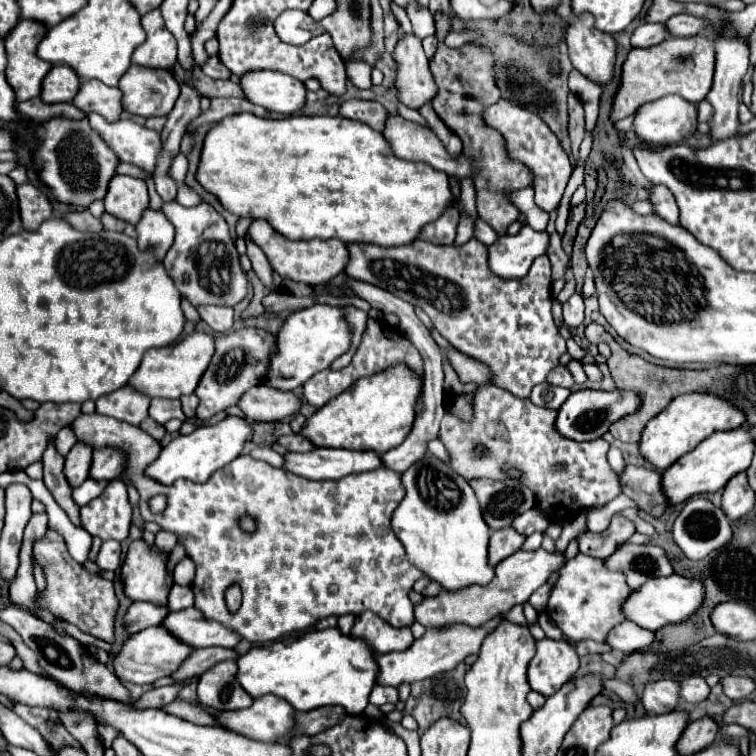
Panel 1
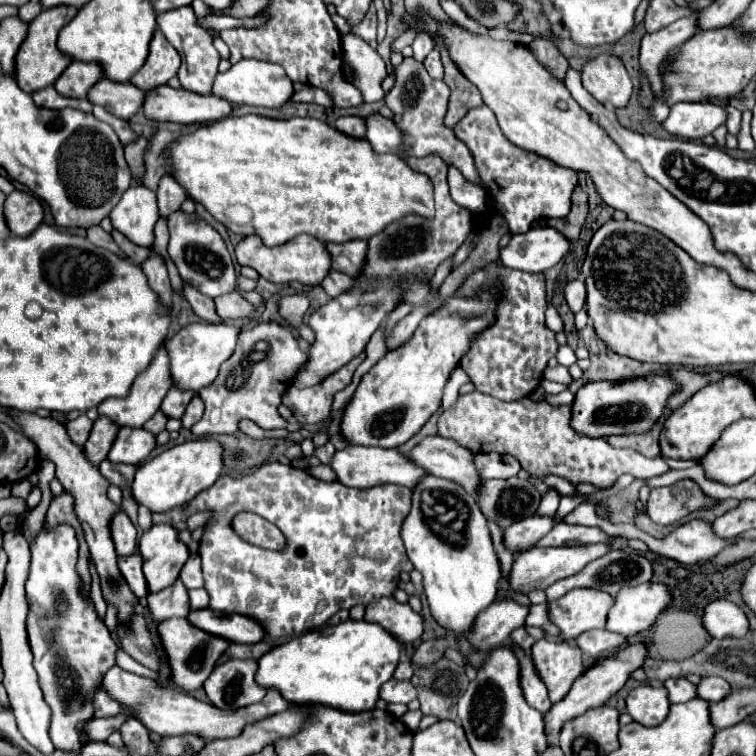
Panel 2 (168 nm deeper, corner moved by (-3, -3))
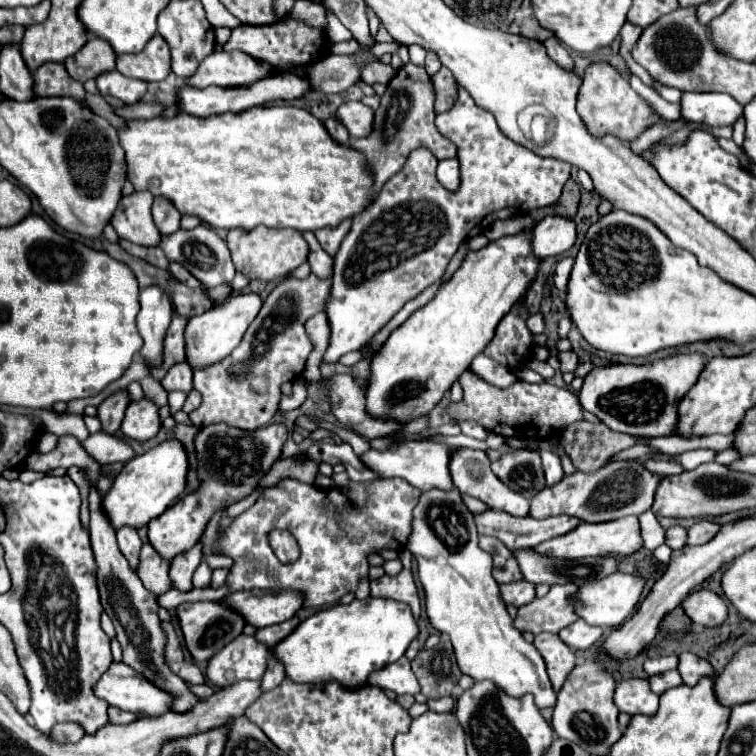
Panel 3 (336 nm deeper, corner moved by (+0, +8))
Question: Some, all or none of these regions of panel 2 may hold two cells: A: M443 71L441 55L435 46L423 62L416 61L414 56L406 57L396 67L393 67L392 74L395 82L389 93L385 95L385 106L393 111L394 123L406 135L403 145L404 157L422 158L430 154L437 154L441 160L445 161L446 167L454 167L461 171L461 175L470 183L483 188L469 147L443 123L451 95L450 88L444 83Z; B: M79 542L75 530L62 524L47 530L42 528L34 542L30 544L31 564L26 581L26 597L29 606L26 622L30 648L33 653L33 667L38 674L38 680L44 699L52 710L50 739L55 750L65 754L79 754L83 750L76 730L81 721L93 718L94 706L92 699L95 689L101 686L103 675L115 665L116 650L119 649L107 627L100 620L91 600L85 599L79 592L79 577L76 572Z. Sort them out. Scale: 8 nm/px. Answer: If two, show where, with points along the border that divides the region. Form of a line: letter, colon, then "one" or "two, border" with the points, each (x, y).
A: two, border (423, 62), (424, 68), (433, 78), (442, 80)
B: one

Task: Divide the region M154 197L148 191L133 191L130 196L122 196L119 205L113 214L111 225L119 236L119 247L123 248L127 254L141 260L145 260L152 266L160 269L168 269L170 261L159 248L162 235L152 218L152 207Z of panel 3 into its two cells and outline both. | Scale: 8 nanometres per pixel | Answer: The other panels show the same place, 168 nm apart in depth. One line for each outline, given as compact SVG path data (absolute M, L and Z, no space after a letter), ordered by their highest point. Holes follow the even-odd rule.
M133 191L130 196L122 196L113 214L111 225L120 239L141 247L158 247L162 240L157 226L152 218L154 197L148 191Z
M119 239L119 247L123 248L127 254L141 260L145 260L152 266L160 269L168 269L170 261L165 257L159 247L141 247L138 244L129 243L128 240Z

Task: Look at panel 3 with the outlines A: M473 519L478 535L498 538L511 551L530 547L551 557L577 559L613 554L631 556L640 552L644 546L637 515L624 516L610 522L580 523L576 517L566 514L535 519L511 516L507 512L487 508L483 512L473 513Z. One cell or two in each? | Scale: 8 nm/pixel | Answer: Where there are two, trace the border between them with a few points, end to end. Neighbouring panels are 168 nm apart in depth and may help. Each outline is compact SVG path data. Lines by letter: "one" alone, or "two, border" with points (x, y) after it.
A: two, border (580, 523), (563, 535), (557, 535), (533, 547)

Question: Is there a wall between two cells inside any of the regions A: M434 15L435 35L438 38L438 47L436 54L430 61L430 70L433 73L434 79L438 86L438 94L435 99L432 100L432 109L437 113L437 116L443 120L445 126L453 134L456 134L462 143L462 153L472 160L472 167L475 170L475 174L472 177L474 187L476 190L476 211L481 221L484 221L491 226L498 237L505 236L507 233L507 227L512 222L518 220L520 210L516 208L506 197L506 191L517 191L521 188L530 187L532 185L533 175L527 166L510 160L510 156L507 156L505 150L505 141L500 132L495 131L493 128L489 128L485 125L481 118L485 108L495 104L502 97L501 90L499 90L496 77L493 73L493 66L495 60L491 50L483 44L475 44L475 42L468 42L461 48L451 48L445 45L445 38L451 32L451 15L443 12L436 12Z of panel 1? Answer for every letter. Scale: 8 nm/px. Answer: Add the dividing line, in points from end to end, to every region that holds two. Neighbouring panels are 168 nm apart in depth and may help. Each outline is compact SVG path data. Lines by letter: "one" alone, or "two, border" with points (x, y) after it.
A: one

